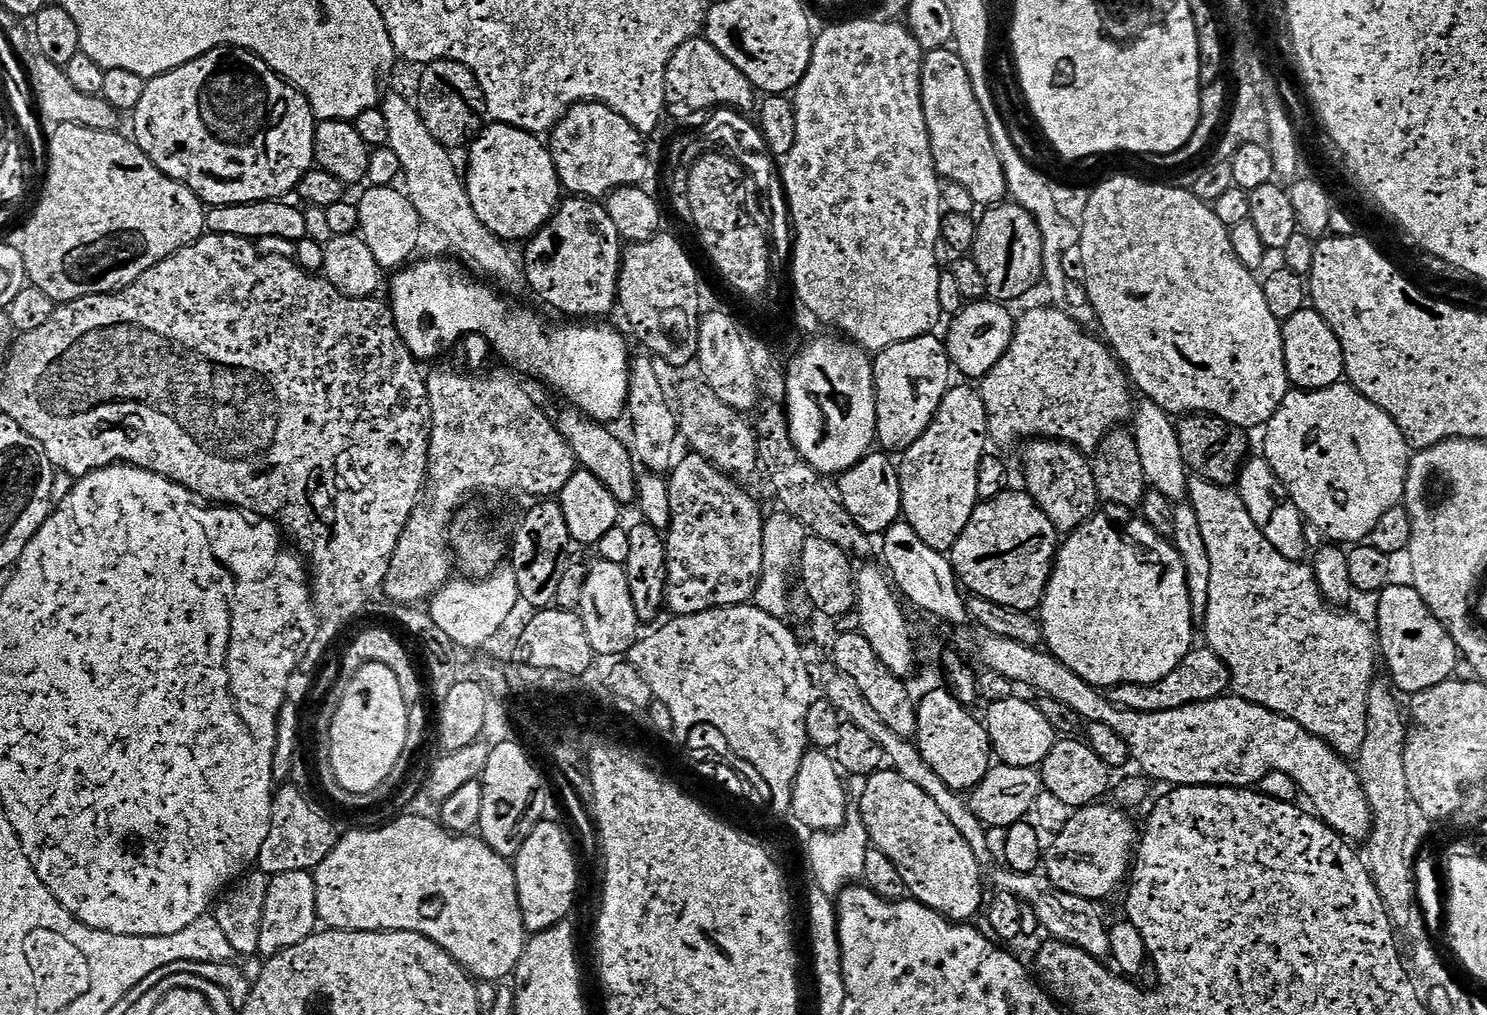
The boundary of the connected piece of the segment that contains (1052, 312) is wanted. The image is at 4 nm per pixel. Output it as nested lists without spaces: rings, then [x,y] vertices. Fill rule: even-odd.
[[[1032,308],[1021,320],[1019,317],[1015,321],[1012,341],[1006,350],[1006,354],[1002,354],[1002,358],[998,358],[996,365],[982,377],[978,384],[980,397],[986,406],[988,434],[993,445],[996,443],[1008,448],[1015,442],[1016,435],[1024,436],[1023,438],[1055,438],[1064,440],[1067,444],[1073,444],[1085,454],[1091,454],[1096,451],[1107,432],[1124,422],[1124,419],[1127,421],[1133,415],[1134,399],[1132,400],[1132,392],[1134,393],[1134,388],[1128,379],[1128,373],[1124,365],[1116,359],[1116,354],[1111,347],[1099,335],[1096,336],[1084,332],[1083,326],[1078,321],[1071,320],[1060,308]]]

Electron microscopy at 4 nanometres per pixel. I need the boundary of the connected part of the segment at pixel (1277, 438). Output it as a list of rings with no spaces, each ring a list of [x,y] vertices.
[[[1339,382],[1330,385],[1329,388],[1314,388],[1311,390],[1290,390],[1286,398],[1278,406],[1278,410],[1269,418],[1264,432],[1264,452],[1263,459],[1268,461],[1269,466],[1274,470],[1274,474],[1284,484],[1284,489],[1288,492],[1288,497],[1298,506],[1300,515],[1304,517],[1309,525],[1312,524],[1320,532],[1325,532],[1327,539],[1332,542],[1339,542],[1344,546],[1355,546],[1367,541],[1371,537],[1376,523],[1380,521],[1382,514],[1386,510],[1397,507],[1404,499],[1404,475],[1408,473],[1408,461],[1410,459],[1410,441],[1404,435],[1404,431],[1396,425],[1396,420],[1386,414],[1374,402],[1370,402],[1359,390],[1352,387],[1347,382]]]

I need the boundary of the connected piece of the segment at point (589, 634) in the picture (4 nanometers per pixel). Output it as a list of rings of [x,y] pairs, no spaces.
[[[600,558],[589,567],[578,611],[586,626],[586,638],[590,638],[590,646],[595,655],[621,655],[638,639],[638,621],[634,602],[630,598],[628,573],[625,565],[615,564]]]

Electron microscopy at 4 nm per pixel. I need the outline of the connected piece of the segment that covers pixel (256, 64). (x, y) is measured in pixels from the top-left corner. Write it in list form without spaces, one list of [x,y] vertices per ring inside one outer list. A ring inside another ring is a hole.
[[[221,46],[186,62],[177,68],[171,68],[169,72],[161,72],[149,79],[144,86],[142,102],[131,113],[132,132],[136,145],[149,156],[166,175],[187,184],[191,192],[195,192],[205,205],[218,204],[253,204],[255,200],[274,200],[287,197],[287,192],[295,193],[300,187],[300,180],[316,164],[316,126],[318,117],[312,110],[312,103],[307,95],[296,85],[288,83],[284,77],[277,74],[267,62],[249,52],[246,48],[233,48]]]

